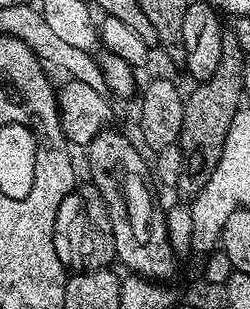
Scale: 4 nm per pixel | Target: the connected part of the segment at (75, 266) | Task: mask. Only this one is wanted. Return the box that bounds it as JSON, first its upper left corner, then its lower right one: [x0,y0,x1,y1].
[53,185,115,272]

